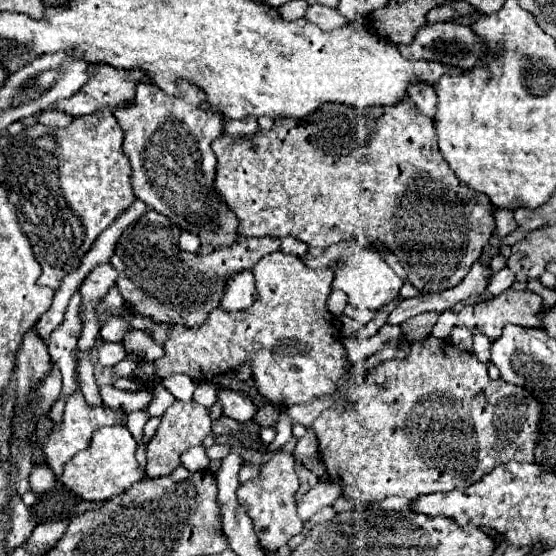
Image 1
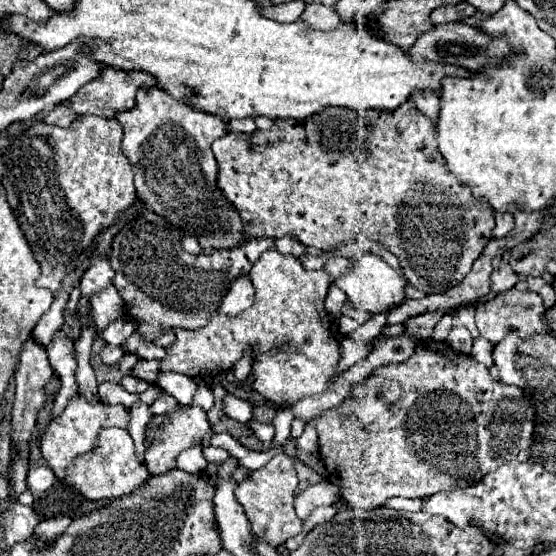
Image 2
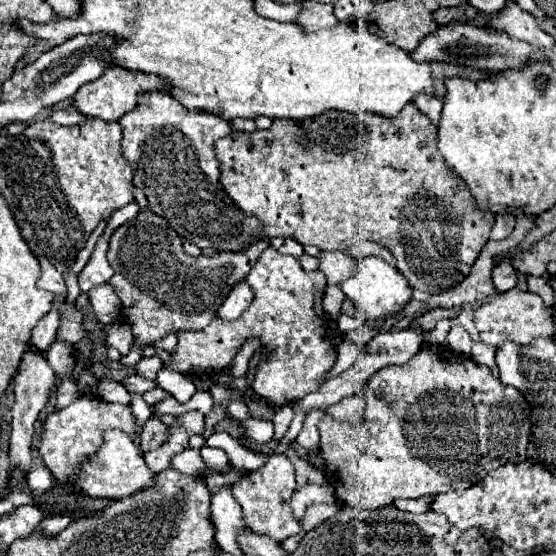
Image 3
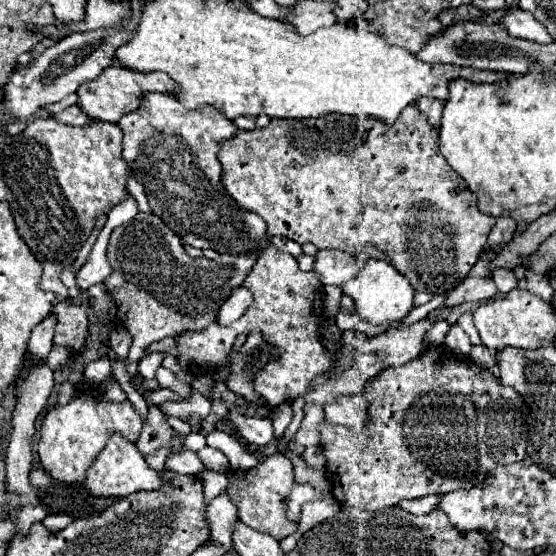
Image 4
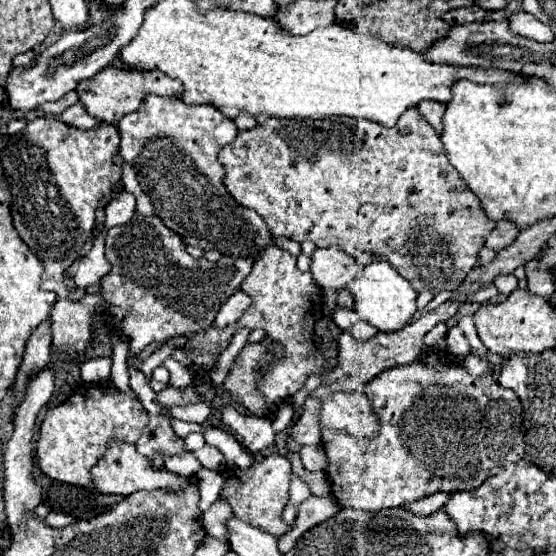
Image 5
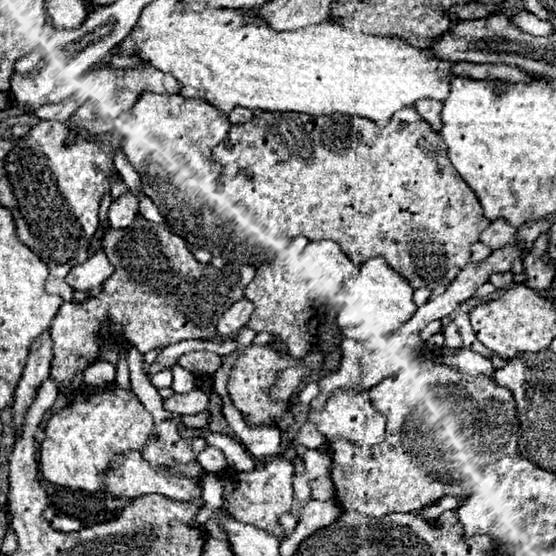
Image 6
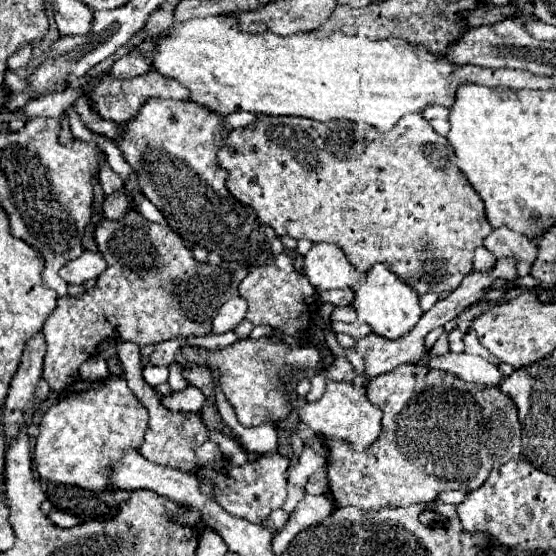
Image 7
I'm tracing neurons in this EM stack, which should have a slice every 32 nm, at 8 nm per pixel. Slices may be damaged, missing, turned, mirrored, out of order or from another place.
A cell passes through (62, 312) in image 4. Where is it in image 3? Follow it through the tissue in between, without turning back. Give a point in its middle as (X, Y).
(71, 331)

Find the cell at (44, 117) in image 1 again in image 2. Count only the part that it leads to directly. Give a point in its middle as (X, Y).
(60, 117)

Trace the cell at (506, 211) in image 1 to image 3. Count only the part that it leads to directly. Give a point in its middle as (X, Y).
(505, 223)

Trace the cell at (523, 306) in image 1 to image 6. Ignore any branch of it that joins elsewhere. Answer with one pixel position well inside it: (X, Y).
(519, 321)

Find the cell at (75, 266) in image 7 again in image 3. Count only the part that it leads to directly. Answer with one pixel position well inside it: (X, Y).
(99, 271)

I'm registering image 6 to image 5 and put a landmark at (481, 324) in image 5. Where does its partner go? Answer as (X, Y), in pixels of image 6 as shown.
(476, 319)

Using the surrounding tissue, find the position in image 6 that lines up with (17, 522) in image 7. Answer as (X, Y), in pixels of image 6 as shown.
(22, 527)

